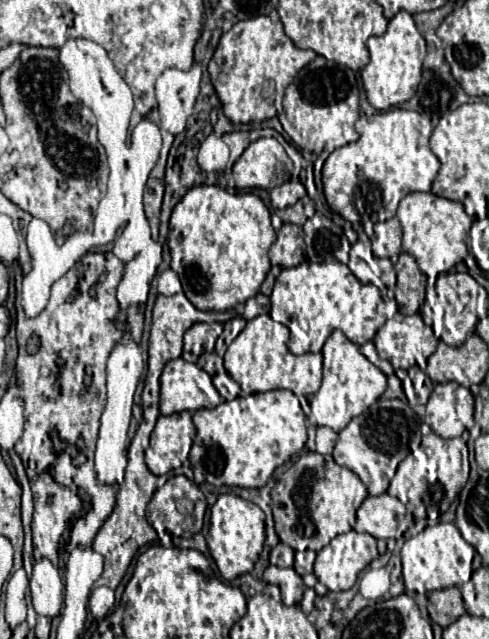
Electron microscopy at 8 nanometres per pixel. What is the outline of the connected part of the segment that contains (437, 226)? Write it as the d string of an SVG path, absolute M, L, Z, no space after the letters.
M414 192L400 200L396 216L404 230L402 250L416 258L418 268L428 276L428 284L434 284L438 274L448 272L468 256L466 238L472 226L472 218L464 212L462 204L456 204L454 200L444 200L432 192Z

